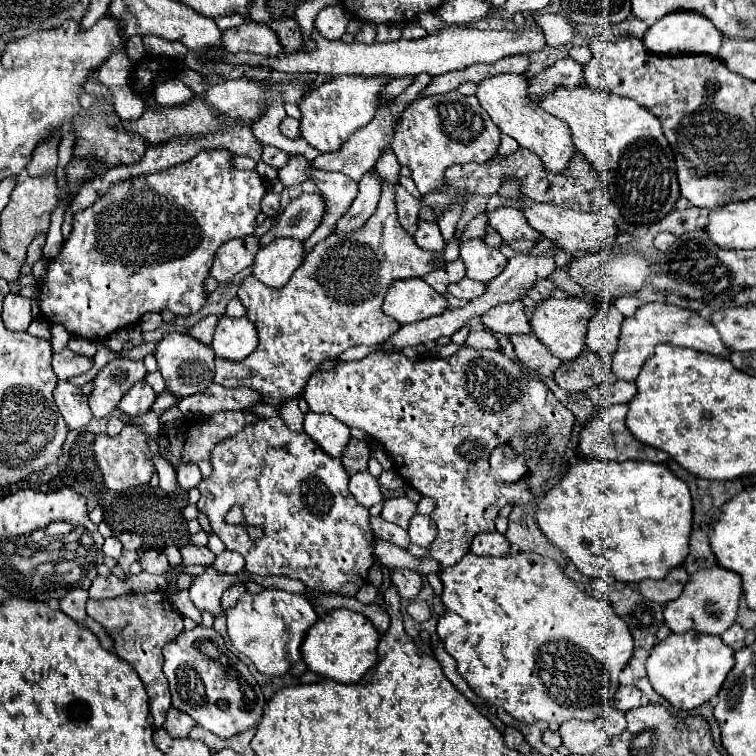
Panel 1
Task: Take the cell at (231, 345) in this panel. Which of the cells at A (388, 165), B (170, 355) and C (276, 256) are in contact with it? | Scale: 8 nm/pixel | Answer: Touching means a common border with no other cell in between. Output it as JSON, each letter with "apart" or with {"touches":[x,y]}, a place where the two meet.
{"A":{"touches":[251,351]},"B":{"touches":[212,351]},"C":"apart"}

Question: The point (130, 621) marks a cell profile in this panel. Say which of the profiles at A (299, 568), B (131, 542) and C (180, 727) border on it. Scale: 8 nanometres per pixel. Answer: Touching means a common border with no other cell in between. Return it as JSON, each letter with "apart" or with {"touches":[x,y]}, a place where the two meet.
{"A":"apart","B":"apart","C":{"touches":[166,716]}}

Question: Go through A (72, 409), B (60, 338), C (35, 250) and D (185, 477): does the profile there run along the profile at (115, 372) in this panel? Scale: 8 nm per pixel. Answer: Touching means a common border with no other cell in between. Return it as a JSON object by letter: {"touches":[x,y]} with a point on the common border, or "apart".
{"A":{"touches":[89,407]},"B":"apart","C":"apart","D":"apart"}

